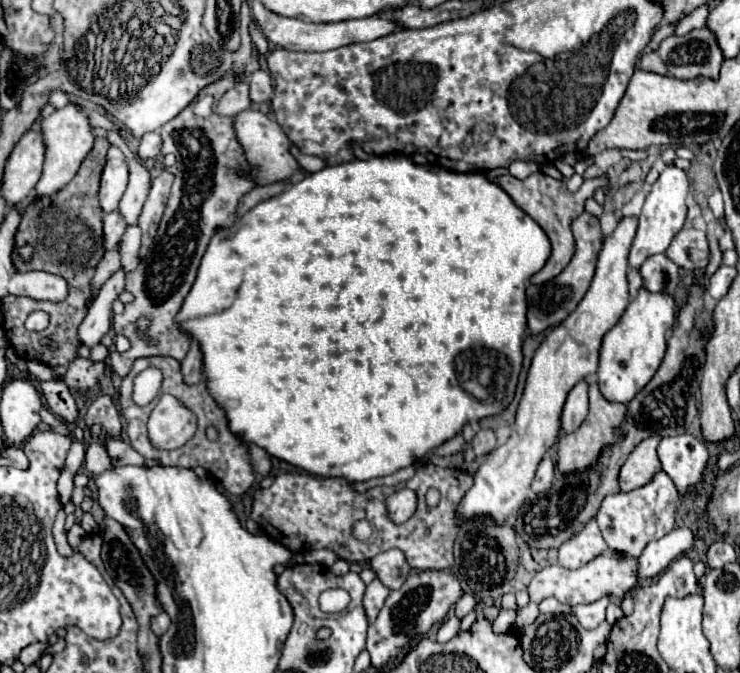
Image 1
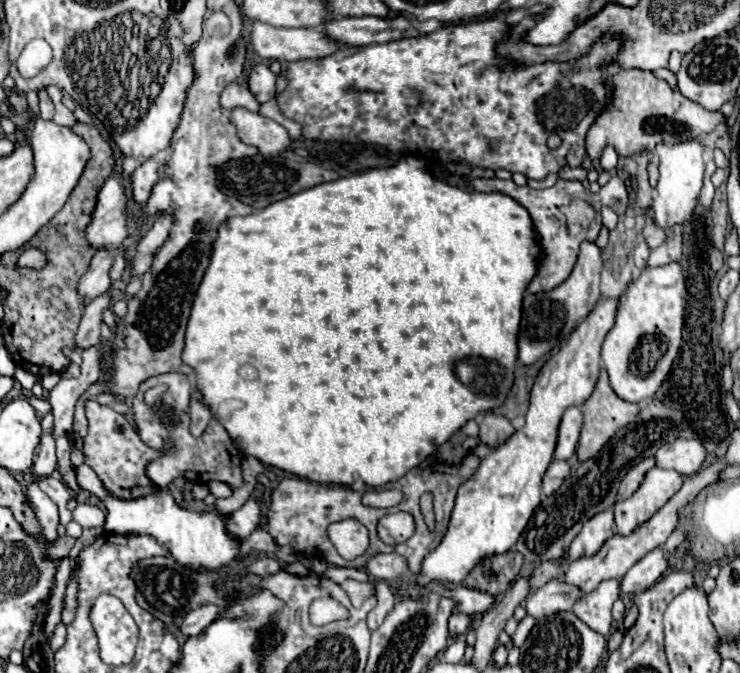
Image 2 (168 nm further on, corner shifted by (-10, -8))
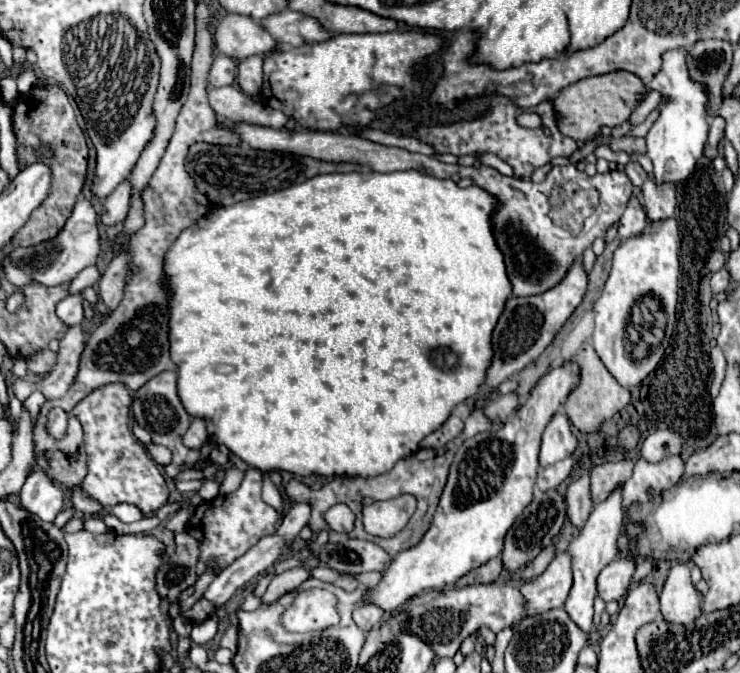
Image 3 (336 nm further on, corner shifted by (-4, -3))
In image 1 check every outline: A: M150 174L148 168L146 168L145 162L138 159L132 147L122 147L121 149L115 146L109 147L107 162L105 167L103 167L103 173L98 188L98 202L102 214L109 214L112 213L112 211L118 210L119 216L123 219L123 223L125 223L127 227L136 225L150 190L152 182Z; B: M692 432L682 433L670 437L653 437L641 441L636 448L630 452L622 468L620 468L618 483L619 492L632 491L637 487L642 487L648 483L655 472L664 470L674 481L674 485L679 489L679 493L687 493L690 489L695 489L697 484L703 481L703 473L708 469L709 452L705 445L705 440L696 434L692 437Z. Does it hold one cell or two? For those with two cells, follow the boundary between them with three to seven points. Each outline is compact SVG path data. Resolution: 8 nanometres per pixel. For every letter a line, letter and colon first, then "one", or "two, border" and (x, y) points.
A: two, border (120, 150), (123, 152), (128, 163), (128, 182), (119, 200), (117, 209)
B: two, border (661, 438), (656, 446), (656, 454), (662, 469)

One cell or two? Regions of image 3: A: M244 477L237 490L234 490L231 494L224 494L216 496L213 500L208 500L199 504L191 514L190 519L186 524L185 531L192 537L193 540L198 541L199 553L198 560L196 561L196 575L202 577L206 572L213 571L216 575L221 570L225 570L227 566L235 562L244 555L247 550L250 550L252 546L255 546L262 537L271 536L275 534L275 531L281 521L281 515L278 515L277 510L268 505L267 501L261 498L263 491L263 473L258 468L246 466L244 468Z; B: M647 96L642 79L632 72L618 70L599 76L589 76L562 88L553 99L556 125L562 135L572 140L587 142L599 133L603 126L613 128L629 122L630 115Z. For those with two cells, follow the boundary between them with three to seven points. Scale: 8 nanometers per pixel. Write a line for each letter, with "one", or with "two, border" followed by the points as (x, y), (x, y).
A: one
B: one

